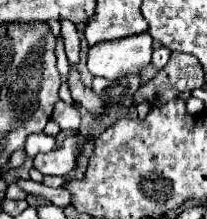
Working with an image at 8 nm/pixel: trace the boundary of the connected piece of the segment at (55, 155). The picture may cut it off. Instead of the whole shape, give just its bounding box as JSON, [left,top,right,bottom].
[34,135,90,175]

